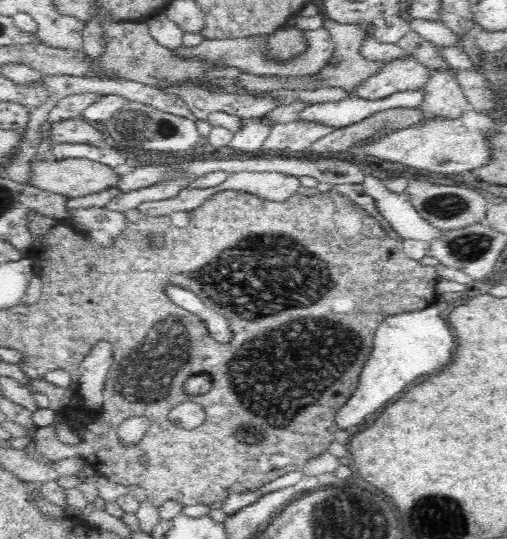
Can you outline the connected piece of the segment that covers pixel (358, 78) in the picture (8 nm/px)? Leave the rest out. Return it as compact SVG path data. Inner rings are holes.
M332 19L326 20L324 27L329 30L332 40L334 41L335 49L332 53L328 64L314 76L275 76L275 74L268 74L268 76L258 76L257 74L248 74L242 72L237 68L228 68L228 78L237 80L237 85L240 88L254 91L271 91L279 88L287 88L292 90L316 90L324 86L337 86L344 88L349 96L356 94L356 88L368 80L370 76L374 76L380 72L380 66L385 64L385 61L372 61L362 57L359 50L363 46L364 38L366 38L366 31L362 29L361 25L342 24Z

